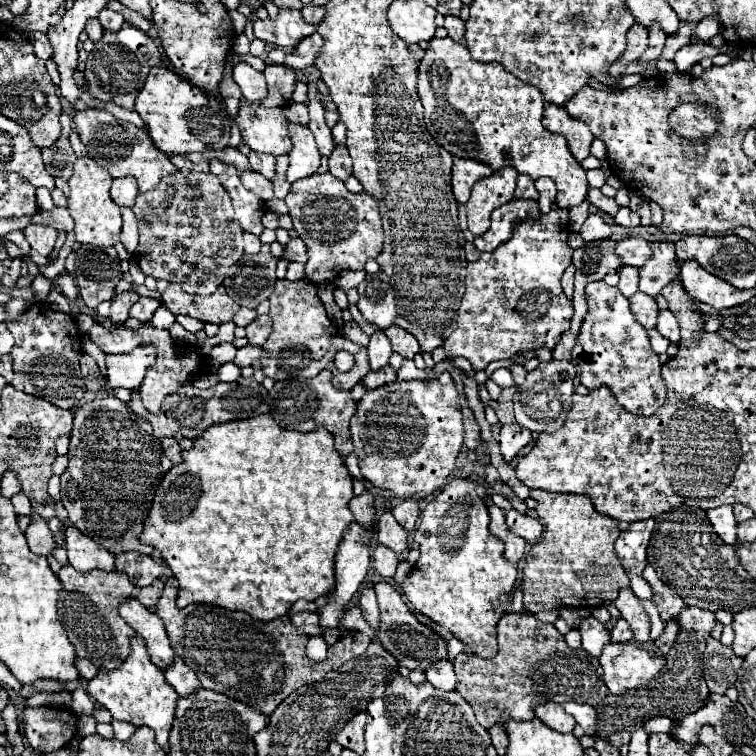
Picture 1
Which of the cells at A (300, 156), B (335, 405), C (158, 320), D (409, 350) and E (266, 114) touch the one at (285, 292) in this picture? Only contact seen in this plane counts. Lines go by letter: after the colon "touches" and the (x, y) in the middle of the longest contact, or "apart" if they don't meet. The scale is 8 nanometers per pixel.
A: apart
B: touches (314, 376)
C: apart
D: apart
E: apart

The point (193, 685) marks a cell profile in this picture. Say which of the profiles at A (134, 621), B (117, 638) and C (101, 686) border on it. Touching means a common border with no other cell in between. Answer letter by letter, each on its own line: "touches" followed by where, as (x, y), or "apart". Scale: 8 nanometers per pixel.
A: touches (170, 664)
B: apart
C: touches (170, 684)

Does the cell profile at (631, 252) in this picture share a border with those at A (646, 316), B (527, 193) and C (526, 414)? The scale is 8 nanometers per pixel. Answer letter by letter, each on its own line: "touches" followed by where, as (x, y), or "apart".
A: apart
B: apart
C: apart

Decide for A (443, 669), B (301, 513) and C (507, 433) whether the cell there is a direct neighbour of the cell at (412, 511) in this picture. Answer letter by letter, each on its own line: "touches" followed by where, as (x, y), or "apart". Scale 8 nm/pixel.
A: apart
B: apart
C: apart

